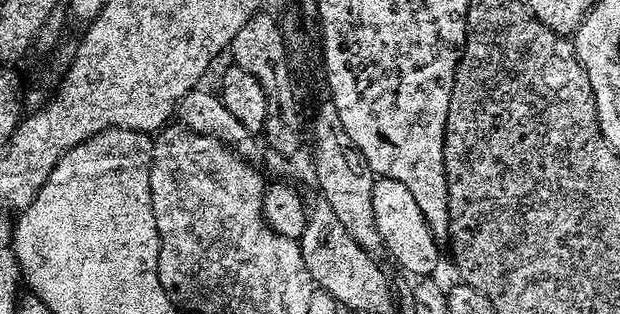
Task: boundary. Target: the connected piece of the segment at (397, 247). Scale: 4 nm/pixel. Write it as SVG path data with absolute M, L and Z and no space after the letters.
M389 177L379 178L374 191L374 219L378 223L378 231L383 248L408 273L416 275L432 275L440 265L440 249L438 239L430 231L422 211L418 211L418 203L414 203L414 195Z

